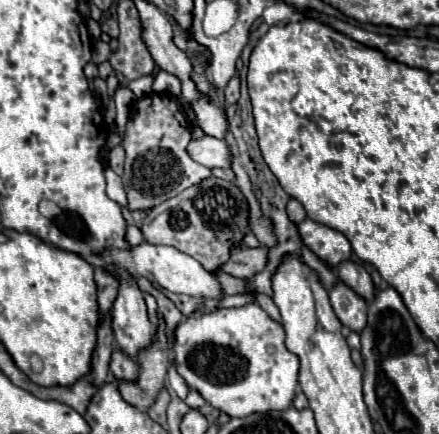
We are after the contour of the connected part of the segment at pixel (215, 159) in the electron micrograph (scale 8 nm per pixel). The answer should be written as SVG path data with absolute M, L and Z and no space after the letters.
M204 136L202 140L192 140L188 146L190 156L206 168L230 168L232 152L226 140Z

